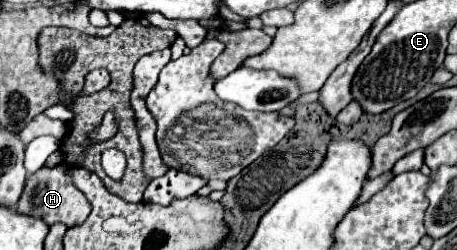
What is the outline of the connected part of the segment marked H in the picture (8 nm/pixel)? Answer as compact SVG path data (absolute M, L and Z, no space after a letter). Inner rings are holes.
M62 147L62 167L42 167L40 171L28 175L26 179L26 187L22 191L22 197L16 205L16 213L24 213L30 217L40 217L46 225L54 225L54 223L64 223L66 227L76 227L82 225L88 215L90 215L90 203L86 201L86 197L72 185L72 179L68 175L68 171L76 165L78 157L82 155L80 147Z

